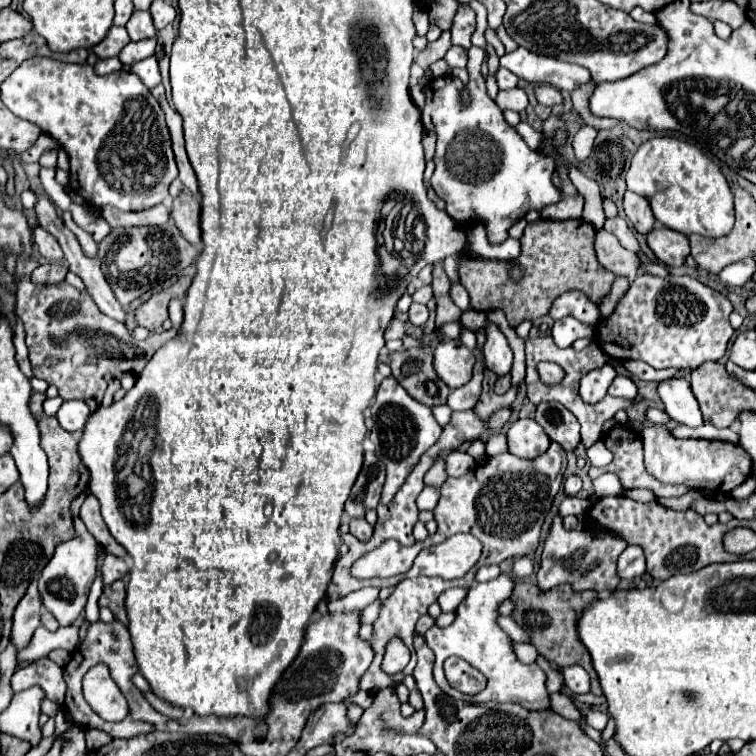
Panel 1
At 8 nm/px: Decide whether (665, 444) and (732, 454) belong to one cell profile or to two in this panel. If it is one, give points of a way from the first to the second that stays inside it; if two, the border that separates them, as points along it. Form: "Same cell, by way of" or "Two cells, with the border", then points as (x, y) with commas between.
Same cell, by way of (696, 466), (724, 466)

